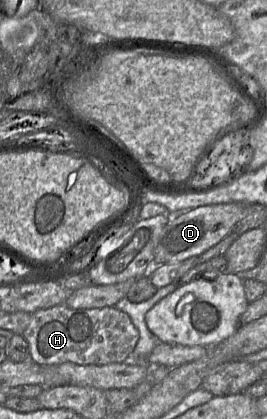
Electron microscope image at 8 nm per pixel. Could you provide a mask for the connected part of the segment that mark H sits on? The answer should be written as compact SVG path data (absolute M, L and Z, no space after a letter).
M65 304L35 311L22 336L28 342L30 359L39 365L122 363L131 356L139 340L130 317L115 306L72 309Z

